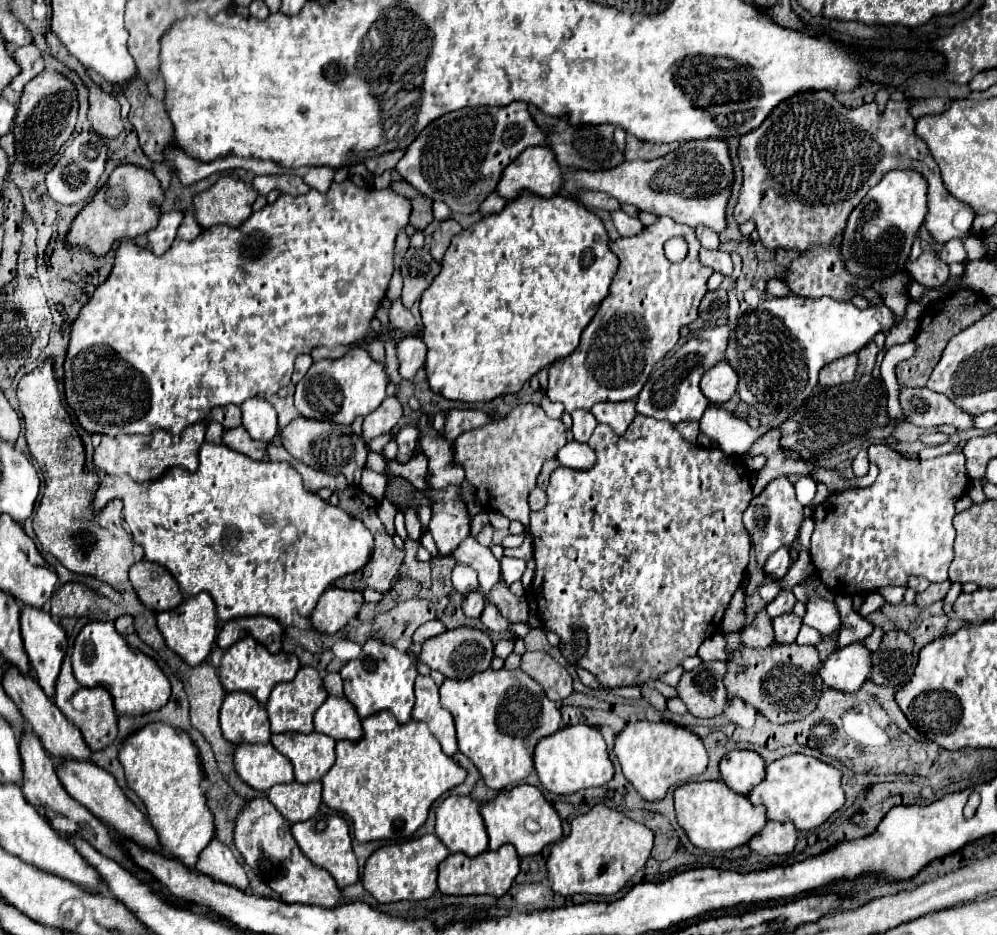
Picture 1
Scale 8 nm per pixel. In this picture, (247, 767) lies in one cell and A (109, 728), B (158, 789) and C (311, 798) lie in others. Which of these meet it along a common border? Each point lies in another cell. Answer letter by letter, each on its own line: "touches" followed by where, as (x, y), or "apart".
A: apart
B: apart
C: touches (278, 783)

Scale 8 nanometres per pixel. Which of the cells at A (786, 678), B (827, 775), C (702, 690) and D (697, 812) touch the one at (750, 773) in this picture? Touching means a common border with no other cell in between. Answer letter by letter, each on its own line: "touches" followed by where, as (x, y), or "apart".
A: apart
B: touches (759, 783)
C: apart
D: touches (732, 789)

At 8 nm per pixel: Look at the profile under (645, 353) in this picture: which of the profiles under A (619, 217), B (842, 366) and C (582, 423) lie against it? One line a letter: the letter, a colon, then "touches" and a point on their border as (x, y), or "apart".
A: touches (633, 235)
B: apart
C: touches (581, 408)

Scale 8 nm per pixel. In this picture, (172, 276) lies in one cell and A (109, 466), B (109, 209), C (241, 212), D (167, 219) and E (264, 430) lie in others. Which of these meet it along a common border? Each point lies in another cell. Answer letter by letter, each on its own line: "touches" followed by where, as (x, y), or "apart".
A: touches (154, 431)
B: touches (123, 242)
C: touches (228, 225)
D: touches (165, 252)
E: touches (252, 397)

